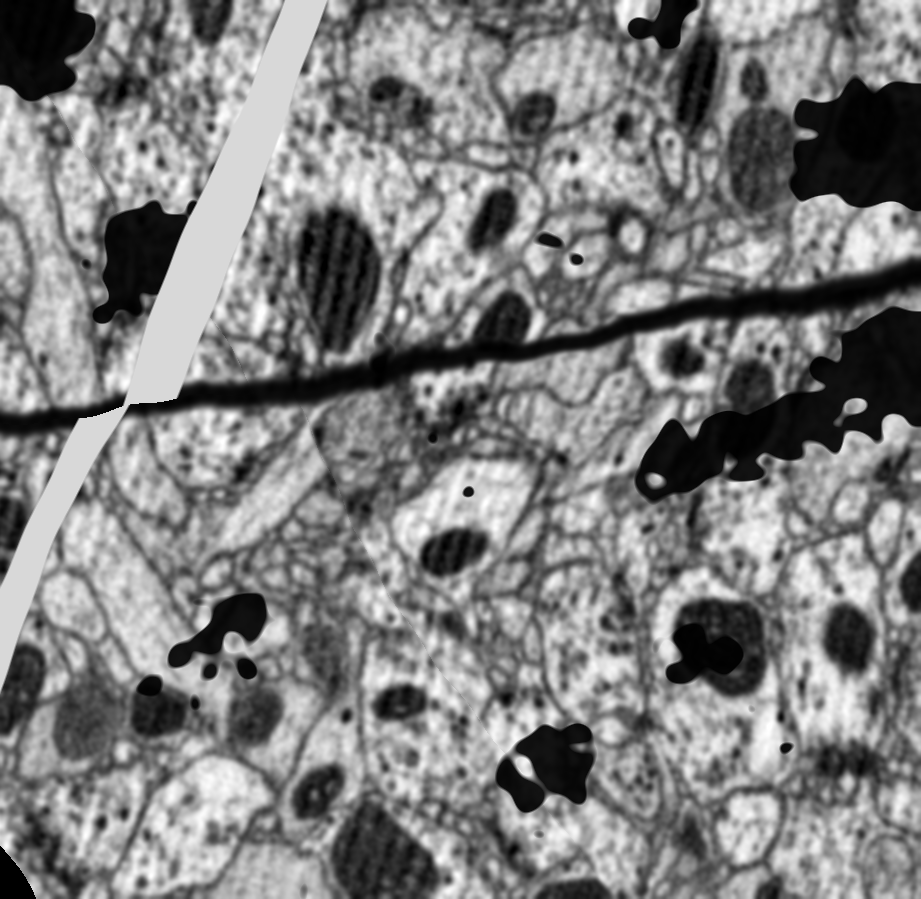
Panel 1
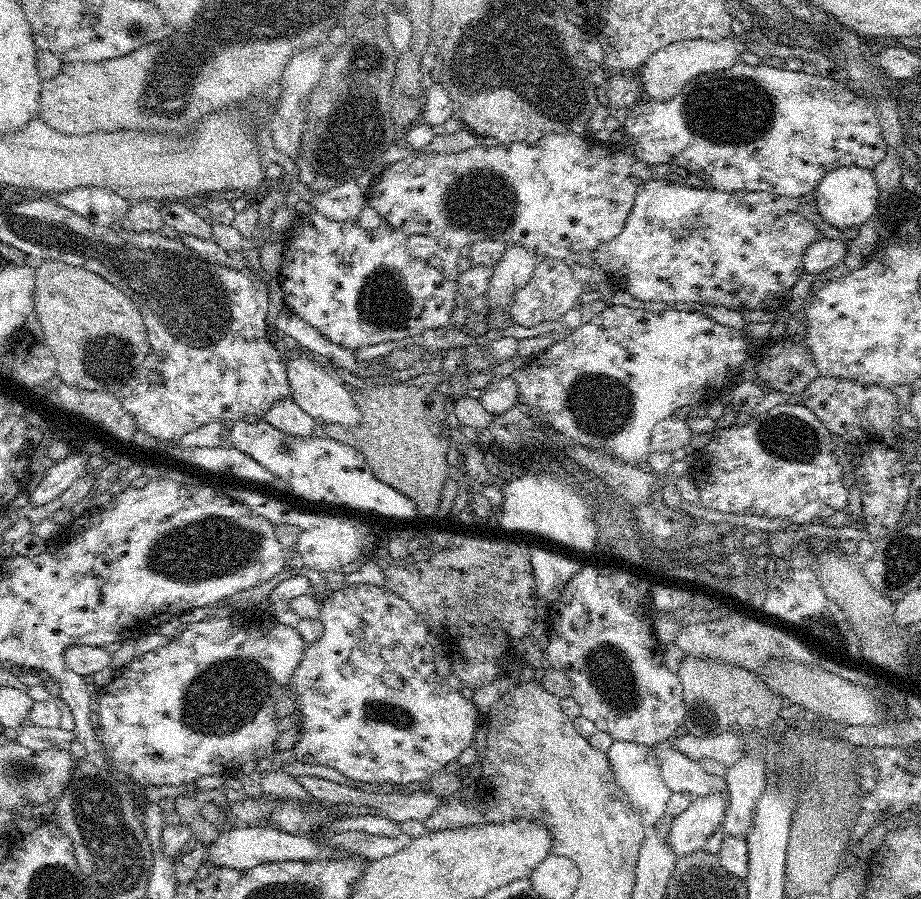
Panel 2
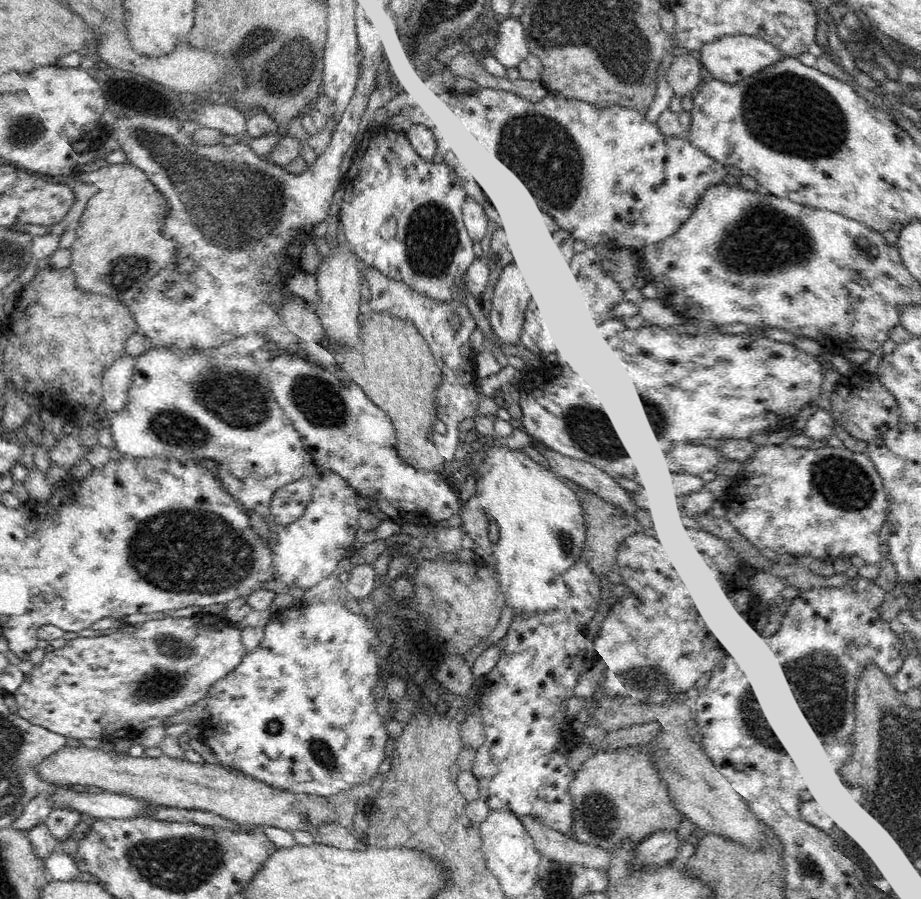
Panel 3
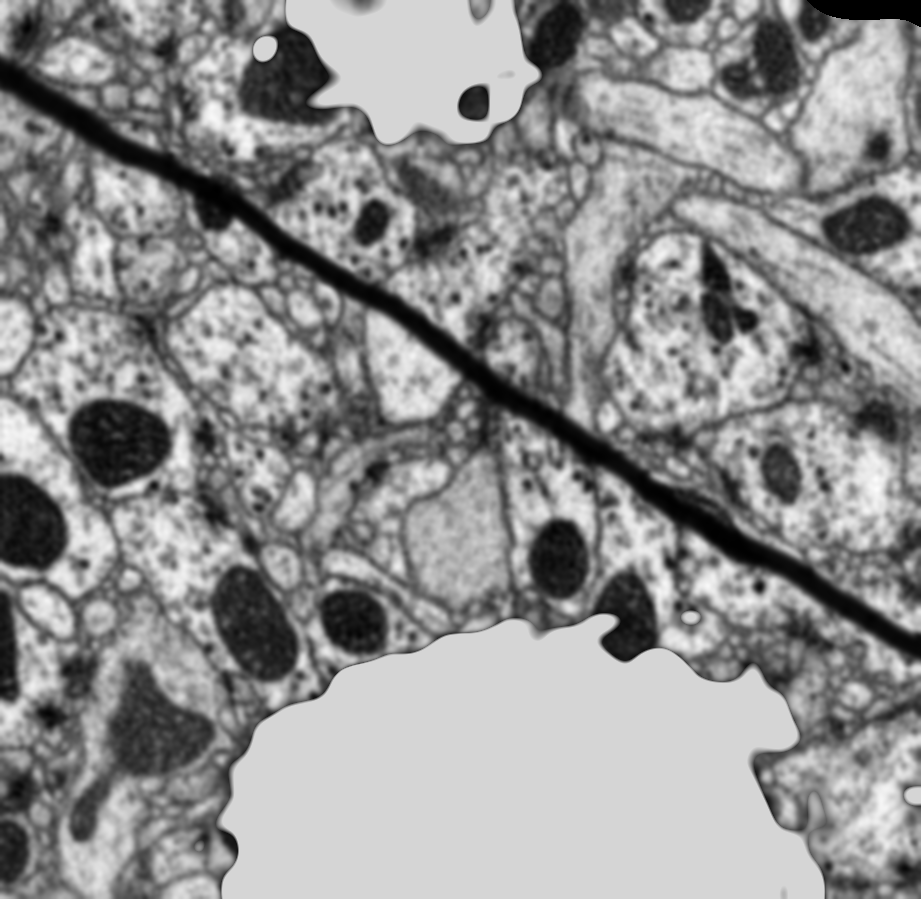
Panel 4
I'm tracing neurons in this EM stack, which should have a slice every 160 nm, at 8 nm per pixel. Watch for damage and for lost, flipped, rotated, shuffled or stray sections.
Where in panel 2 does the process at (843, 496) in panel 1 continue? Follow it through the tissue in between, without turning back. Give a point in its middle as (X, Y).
(623, 91)

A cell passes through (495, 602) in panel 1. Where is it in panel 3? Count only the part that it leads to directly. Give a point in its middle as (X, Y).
(689, 458)

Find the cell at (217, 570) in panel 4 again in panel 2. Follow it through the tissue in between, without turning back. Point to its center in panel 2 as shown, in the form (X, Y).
(569, 196)

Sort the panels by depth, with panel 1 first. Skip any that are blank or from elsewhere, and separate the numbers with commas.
1, 4, 3, 2

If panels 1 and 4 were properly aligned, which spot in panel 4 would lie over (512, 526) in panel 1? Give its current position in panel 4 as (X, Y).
(363, 388)

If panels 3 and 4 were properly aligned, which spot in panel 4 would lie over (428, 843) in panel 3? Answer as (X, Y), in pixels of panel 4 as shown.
(644, 142)

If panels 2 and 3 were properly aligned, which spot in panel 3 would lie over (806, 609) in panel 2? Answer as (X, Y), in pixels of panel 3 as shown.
(805, 666)

